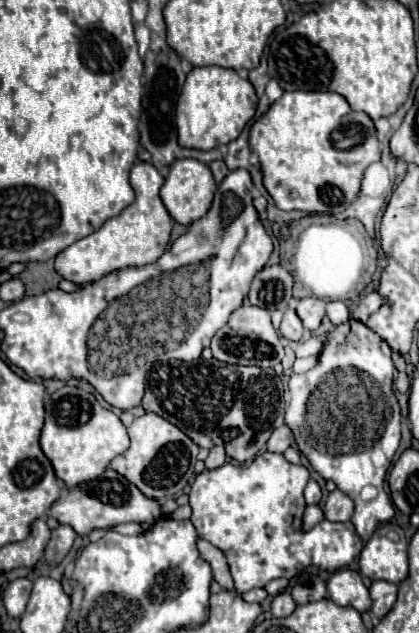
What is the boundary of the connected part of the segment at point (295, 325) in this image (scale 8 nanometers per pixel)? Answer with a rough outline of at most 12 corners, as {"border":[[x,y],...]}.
{"border":[[294,309],[284,313],[280,335],[300,341],[304,327]]}

